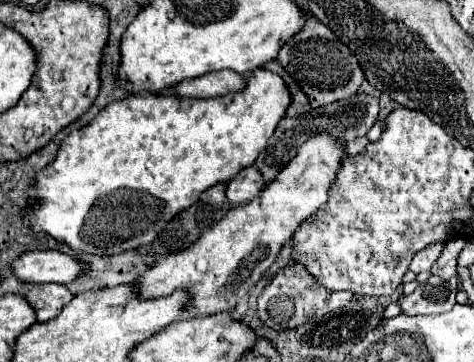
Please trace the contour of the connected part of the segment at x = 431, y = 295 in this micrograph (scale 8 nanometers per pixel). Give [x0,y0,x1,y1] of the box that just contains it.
[400,275,456,315]

